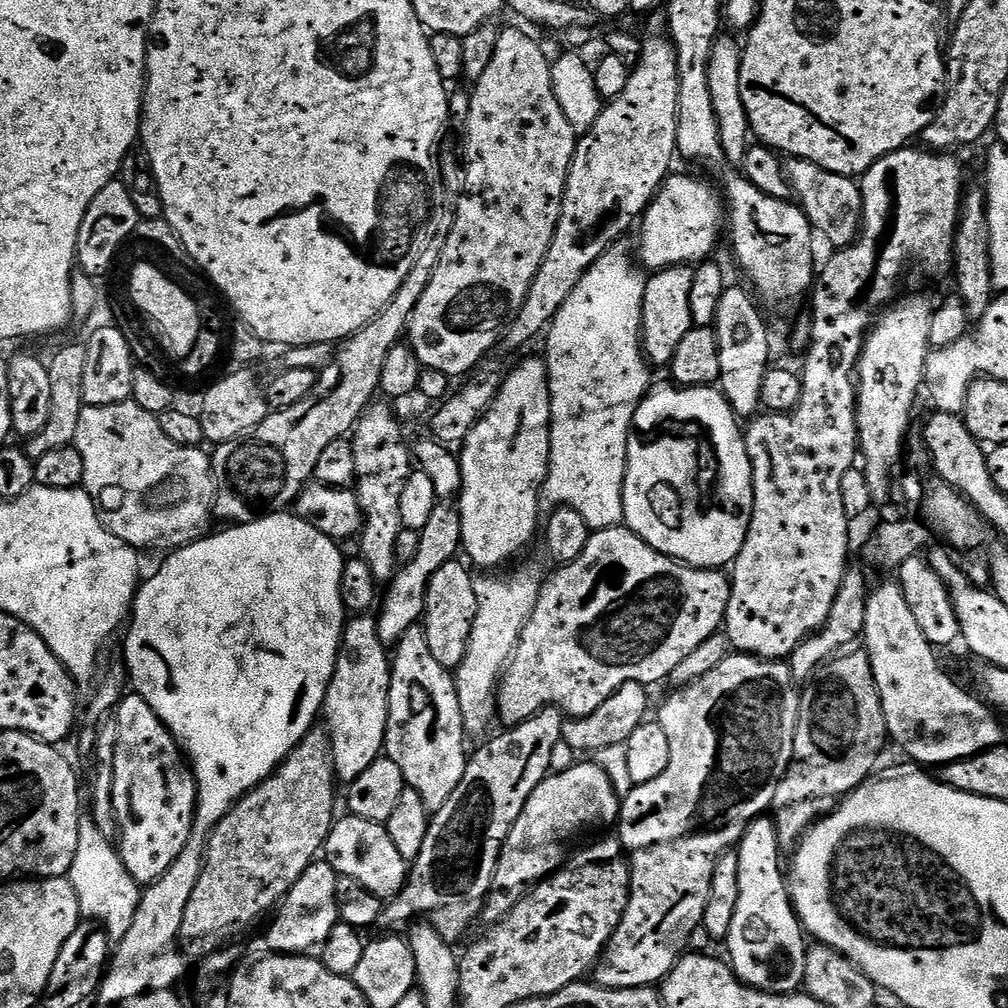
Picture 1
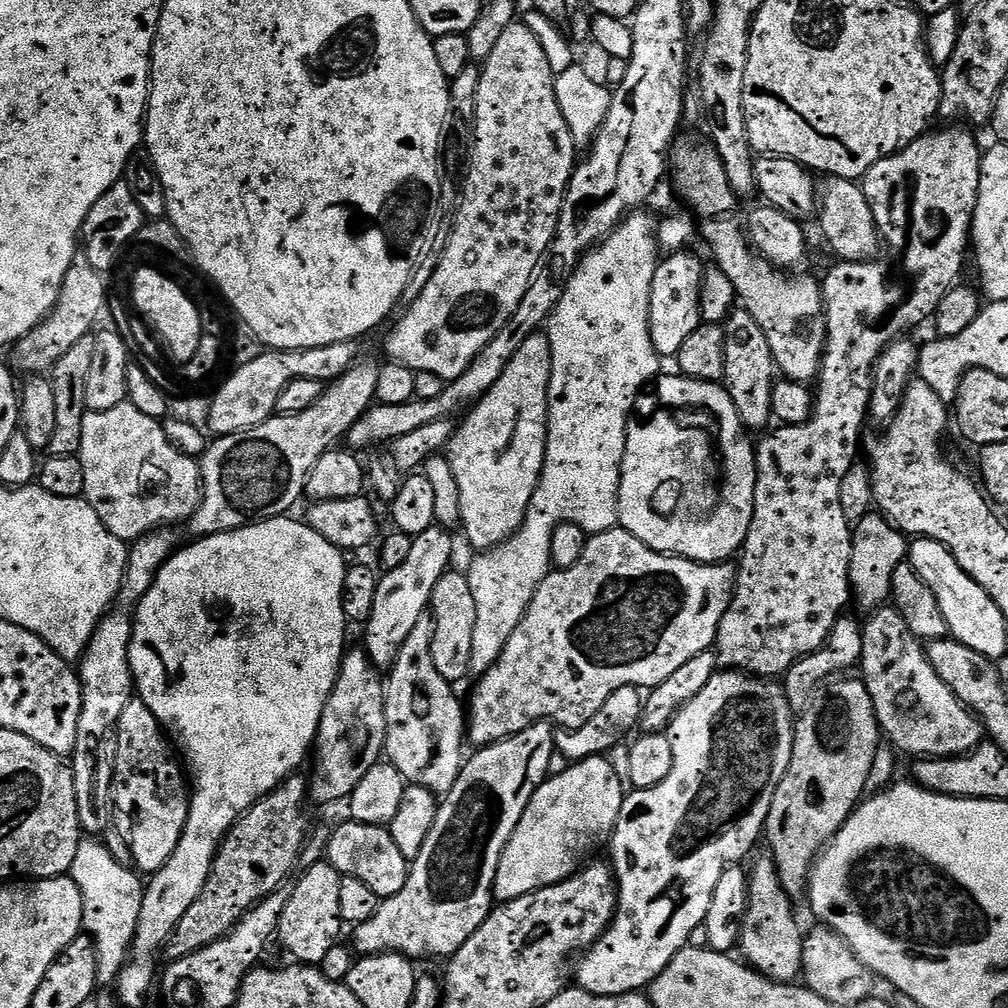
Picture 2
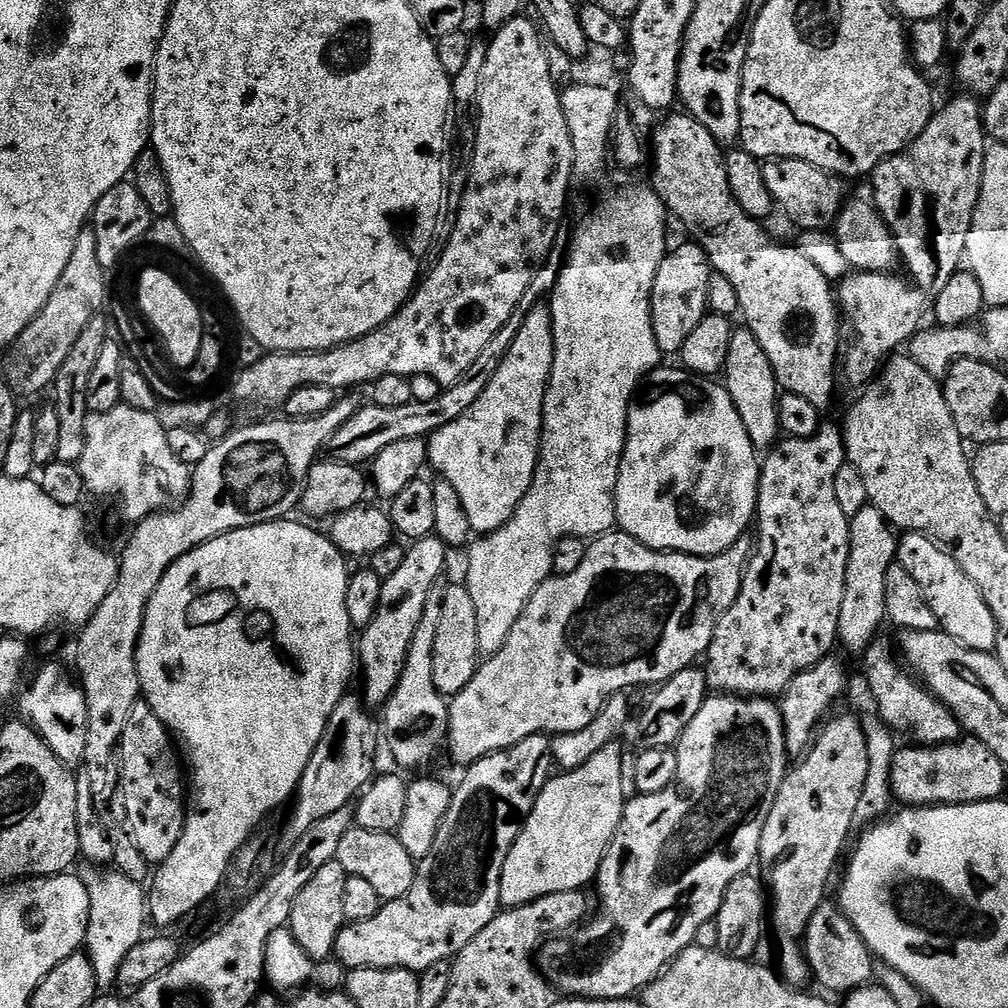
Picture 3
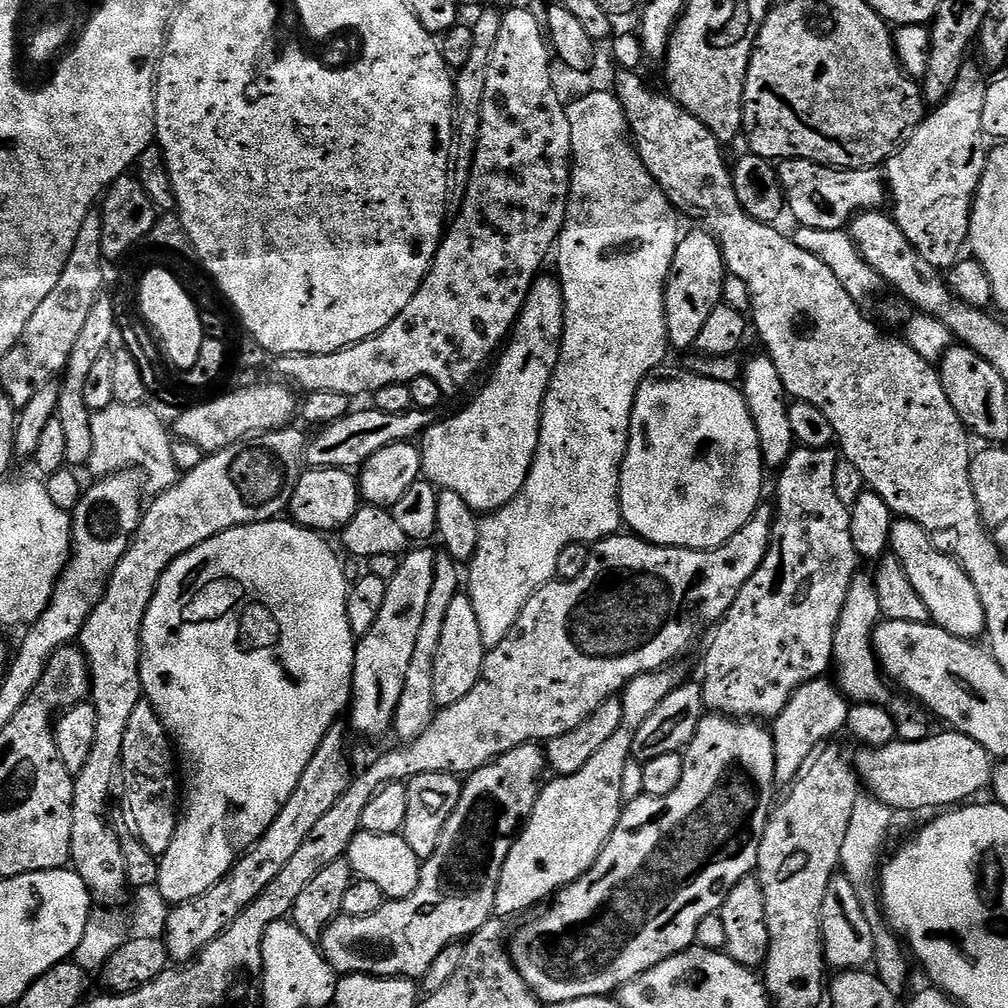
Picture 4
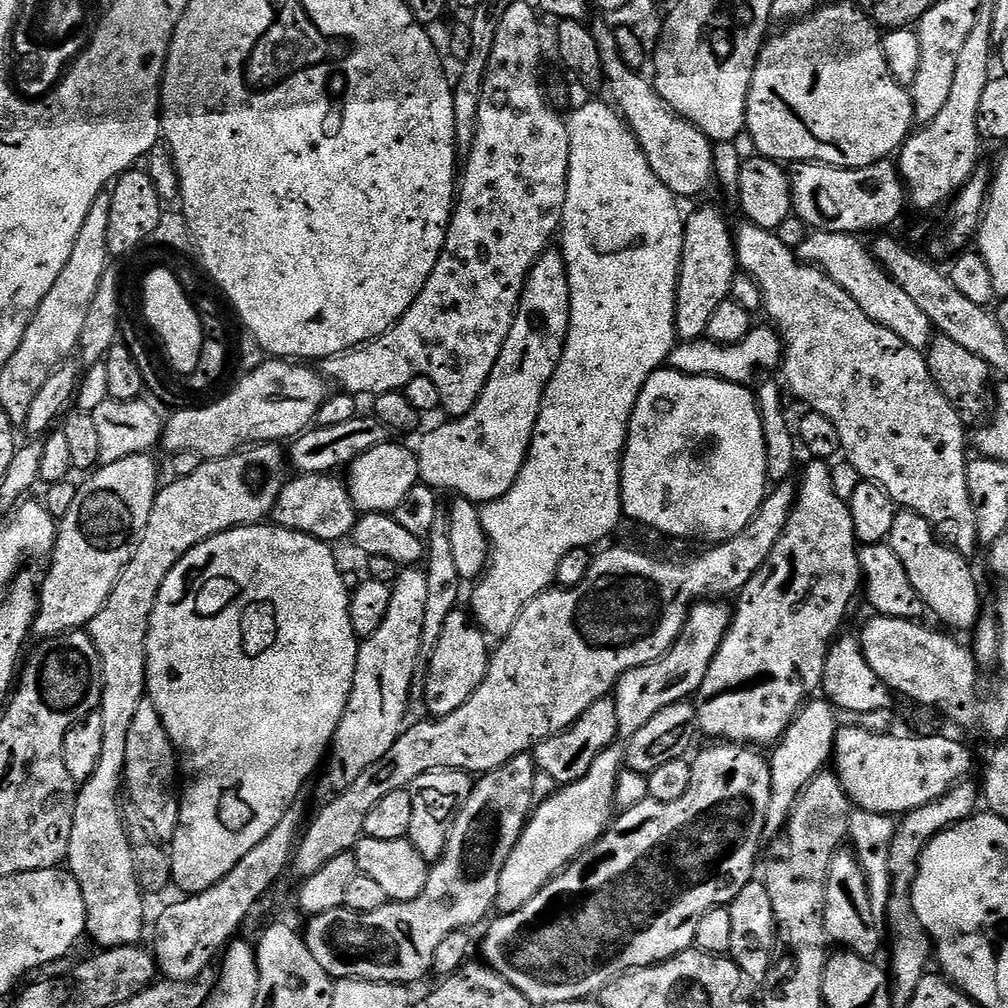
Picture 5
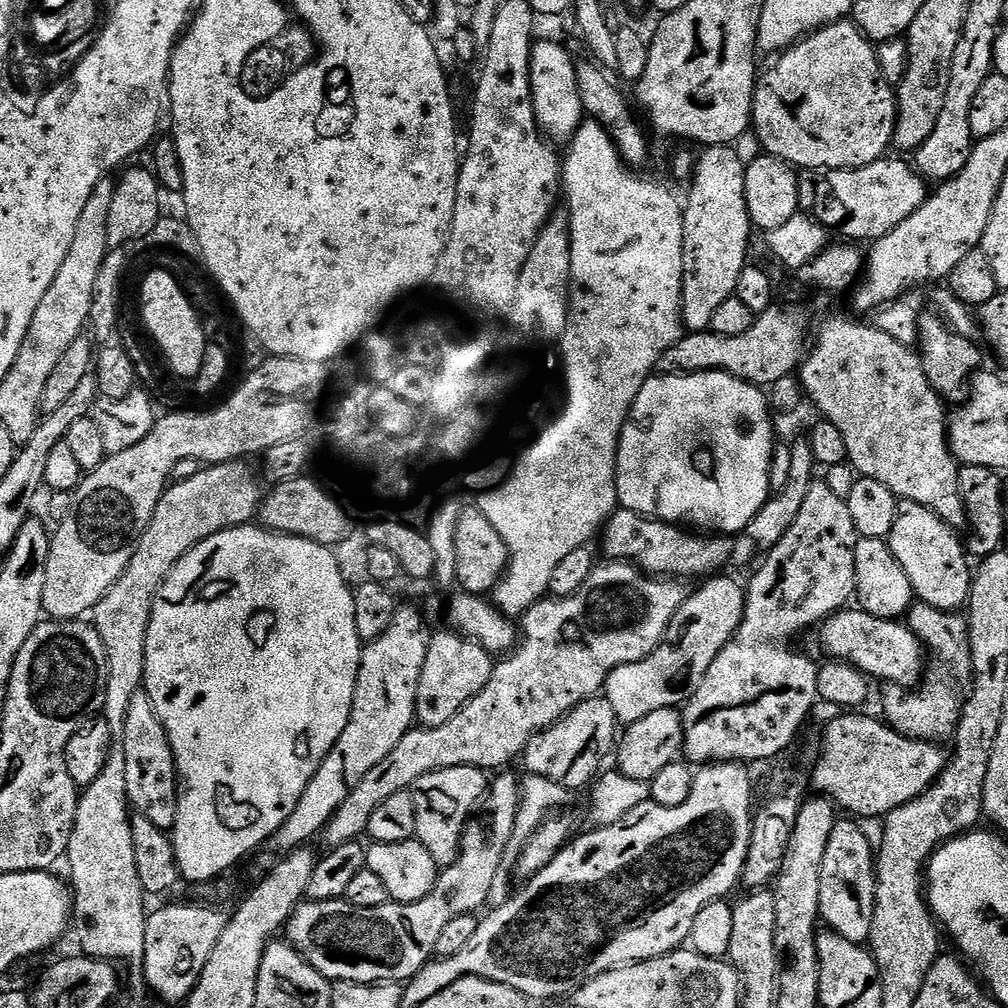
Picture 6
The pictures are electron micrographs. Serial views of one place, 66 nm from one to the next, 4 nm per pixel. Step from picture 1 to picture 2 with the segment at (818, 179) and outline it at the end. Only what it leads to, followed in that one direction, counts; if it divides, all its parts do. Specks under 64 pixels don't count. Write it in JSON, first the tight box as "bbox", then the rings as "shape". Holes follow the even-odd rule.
{"bbox":[818,176,881,260],"shape":[[[824,176],[818,184],[818,221],[824,240],[837,252],[840,260],[867,260],[877,255],[876,247],[881,247],[880,232],[866,202],[863,187],[855,180]]]}

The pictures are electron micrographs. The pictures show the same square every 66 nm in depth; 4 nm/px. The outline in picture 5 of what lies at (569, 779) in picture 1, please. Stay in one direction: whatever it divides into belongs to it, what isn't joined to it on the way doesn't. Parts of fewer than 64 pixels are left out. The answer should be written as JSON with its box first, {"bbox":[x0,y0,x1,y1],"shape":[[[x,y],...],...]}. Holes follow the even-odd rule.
{"bbox":[495,599,733,913],"shape":[[[719,599],[701,600],[692,605],[688,613],[688,621],[682,634],[674,642],[674,646],[662,658],[650,662],[646,666],[638,666],[624,674],[614,689],[616,713],[620,719],[618,733],[621,741],[628,741],[658,710],[666,710],[666,706],[674,706],[680,700],[688,700],[699,692],[702,682],[706,678],[706,670],[718,654],[718,646],[728,633],[732,625],[733,609]],[[620,742],[611,744],[594,758],[594,766],[590,766],[582,778],[557,787],[551,796],[535,805],[510,858],[506,858],[506,866],[502,866],[495,906],[497,913],[518,910],[608,831],[614,819],[618,778],[625,768],[625,745]]]}

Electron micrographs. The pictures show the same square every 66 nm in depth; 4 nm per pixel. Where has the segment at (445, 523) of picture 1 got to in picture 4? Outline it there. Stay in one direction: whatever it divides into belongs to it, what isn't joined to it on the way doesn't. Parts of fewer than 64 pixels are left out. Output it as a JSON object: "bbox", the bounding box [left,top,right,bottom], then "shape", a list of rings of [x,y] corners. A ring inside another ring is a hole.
{"bbox":[351,546,437,736],"shape":[[[416,546],[404,553],[398,574],[387,580],[386,603],[378,614],[370,634],[359,637],[352,675],[351,731],[360,736],[380,736],[392,728],[398,710],[398,698],[406,686],[406,674],[414,658],[414,645],[418,630],[422,630],[422,617],[430,599],[430,586],[434,586],[434,566],[437,553],[428,546]]]}

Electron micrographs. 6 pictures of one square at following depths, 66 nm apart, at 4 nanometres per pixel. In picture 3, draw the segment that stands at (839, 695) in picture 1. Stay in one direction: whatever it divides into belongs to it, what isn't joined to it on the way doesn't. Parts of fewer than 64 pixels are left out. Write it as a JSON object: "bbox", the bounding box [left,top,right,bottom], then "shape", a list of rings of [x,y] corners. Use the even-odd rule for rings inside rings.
{"bbox":[758,715,867,990],"shape":[[[833,715],[817,731],[811,748],[797,763],[801,764],[793,772],[791,769],[785,775],[782,786],[774,798],[774,806],[766,818],[766,826],[762,826],[758,864],[768,871],[766,884],[770,889],[770,928],[771,931],[772,928],[776,931],[781,944],[778,972],[785,984],[797,990],[803,989],[804,983],[813,979],[812,967],[808,964],[802,941],[808,933],[808,923],[812,915],[820,909],[821,904],[825,903],[828,875],[835,870],[836,863],[840,860],[840,851],[843,850],[848,835],[854,831],[854,810],[857,809],[862,788],[866,783],[867,748],[861,717],[835,716]]]}

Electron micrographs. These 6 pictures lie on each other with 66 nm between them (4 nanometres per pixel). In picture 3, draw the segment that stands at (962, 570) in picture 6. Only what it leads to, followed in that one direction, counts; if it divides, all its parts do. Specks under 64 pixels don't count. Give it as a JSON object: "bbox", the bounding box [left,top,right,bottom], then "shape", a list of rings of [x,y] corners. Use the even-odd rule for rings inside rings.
{"bbox":[896,532,996,652],"shape":[[[904,532],[896,546],[896,559],[918,582],[930,610],[940,619],[940,628],[958,642],[979,652],[992,652],[996,646],[996,623],[990,606],[982,598],[978,586],[960,568],[951,551],[945,550],[924,532]]]}

